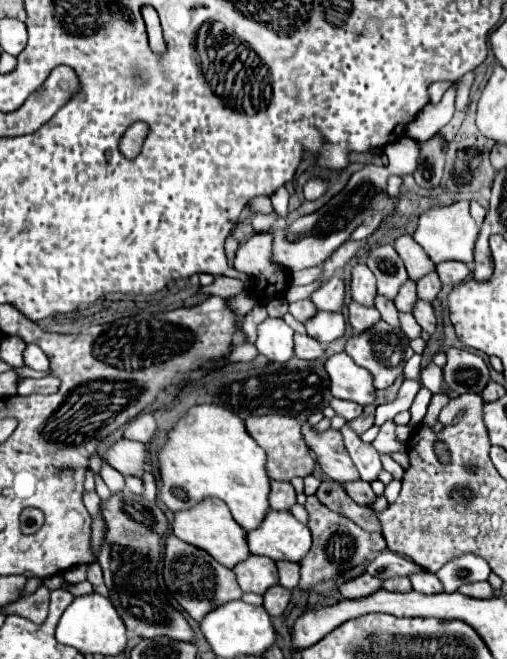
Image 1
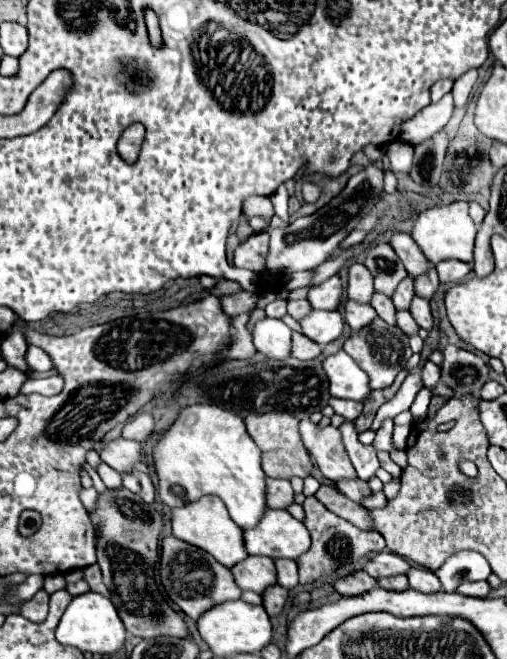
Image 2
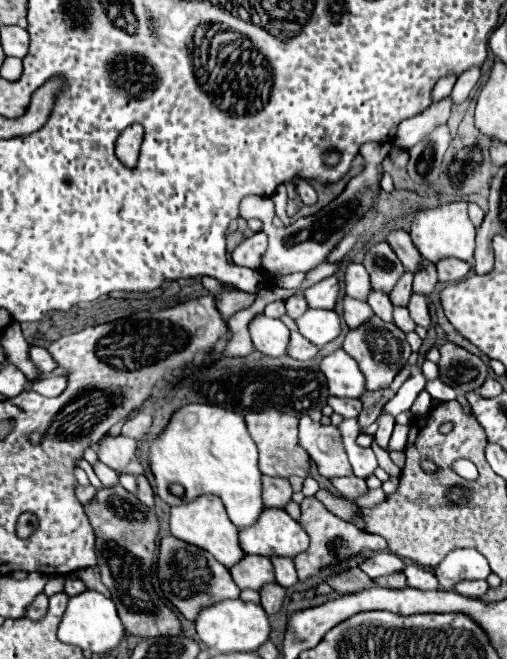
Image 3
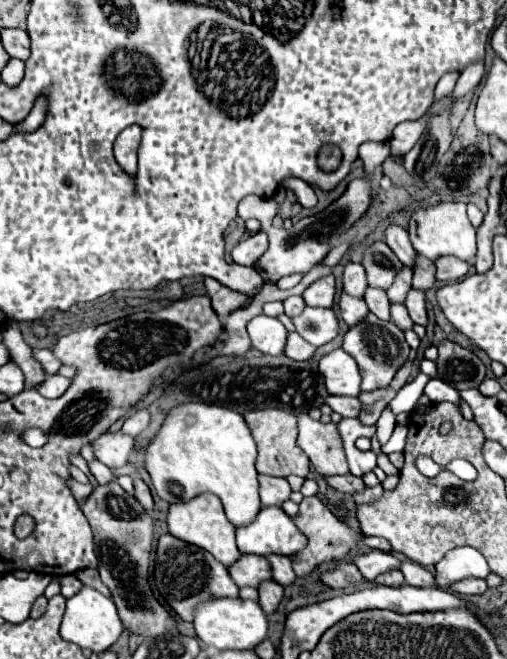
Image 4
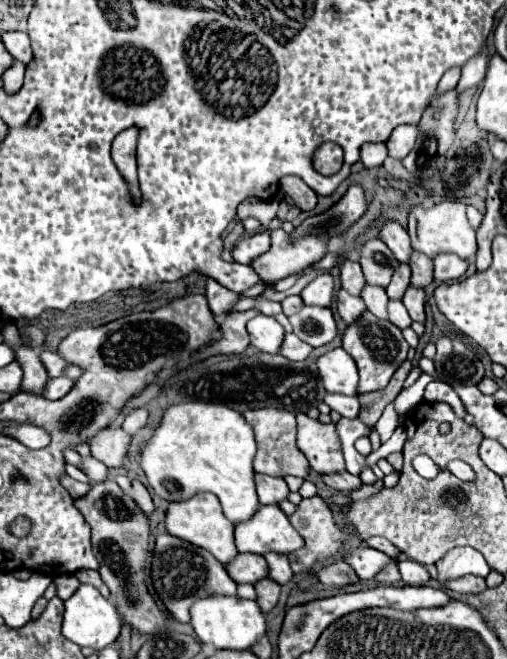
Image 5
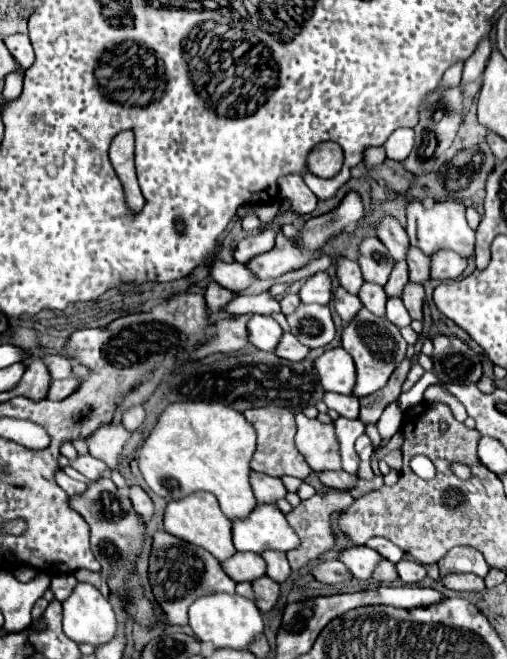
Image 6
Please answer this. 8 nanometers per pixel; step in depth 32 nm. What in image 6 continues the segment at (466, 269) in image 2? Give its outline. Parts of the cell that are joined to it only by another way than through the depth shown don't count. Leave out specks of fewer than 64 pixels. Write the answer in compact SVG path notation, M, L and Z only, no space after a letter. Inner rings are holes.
M438 250L430 256L430 278L434 280L454 280L460 278L466 268L466 258L452 250Z

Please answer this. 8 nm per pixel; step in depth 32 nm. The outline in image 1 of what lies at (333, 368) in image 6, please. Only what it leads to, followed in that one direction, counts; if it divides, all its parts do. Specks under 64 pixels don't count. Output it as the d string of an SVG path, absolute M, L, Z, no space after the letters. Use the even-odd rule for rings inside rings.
M338 352L324 362L330 376L330 392L334 398L352 400L362 406L374 402L372 374L360 368L346 352Z

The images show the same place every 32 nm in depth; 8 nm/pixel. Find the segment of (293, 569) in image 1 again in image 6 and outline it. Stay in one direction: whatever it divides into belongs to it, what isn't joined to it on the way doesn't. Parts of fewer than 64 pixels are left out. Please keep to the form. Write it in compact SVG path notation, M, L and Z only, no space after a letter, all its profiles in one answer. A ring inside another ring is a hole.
M268 550L268 552L262 552L260 556L264 558L264 562L266 562L266 574L268 574L272 580L284 582L284 580L290 576L290 564L288 564L284 552Z

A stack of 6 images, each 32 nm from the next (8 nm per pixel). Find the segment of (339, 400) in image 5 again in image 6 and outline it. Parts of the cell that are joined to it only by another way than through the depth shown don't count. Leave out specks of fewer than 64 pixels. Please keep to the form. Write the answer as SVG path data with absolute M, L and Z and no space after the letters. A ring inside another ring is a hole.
M326 392L324 394L324 404L332 410L336 410L340 416L346 416L350 420L358 418L358 398L354 396L344 396L344 394L336 394L336 392Z

